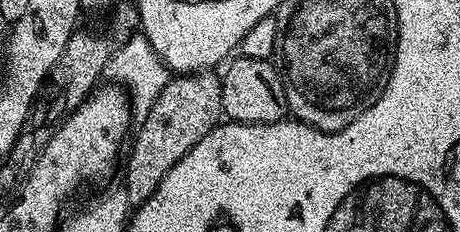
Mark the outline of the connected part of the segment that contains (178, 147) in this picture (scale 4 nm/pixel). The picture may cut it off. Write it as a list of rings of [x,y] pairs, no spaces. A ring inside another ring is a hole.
[[[210,70],[178,74],[166,83],[164,90],[160,90],[160,98],[152,105],[148,118],[137,125],[133,135],[134,149],[124,160],[126,181],[124,187],[128,194],[128,202],[132,206],[144,204],[156,194],[164,176],[204,134],[208,134],[223,119],[222,111],[222,82]]]

